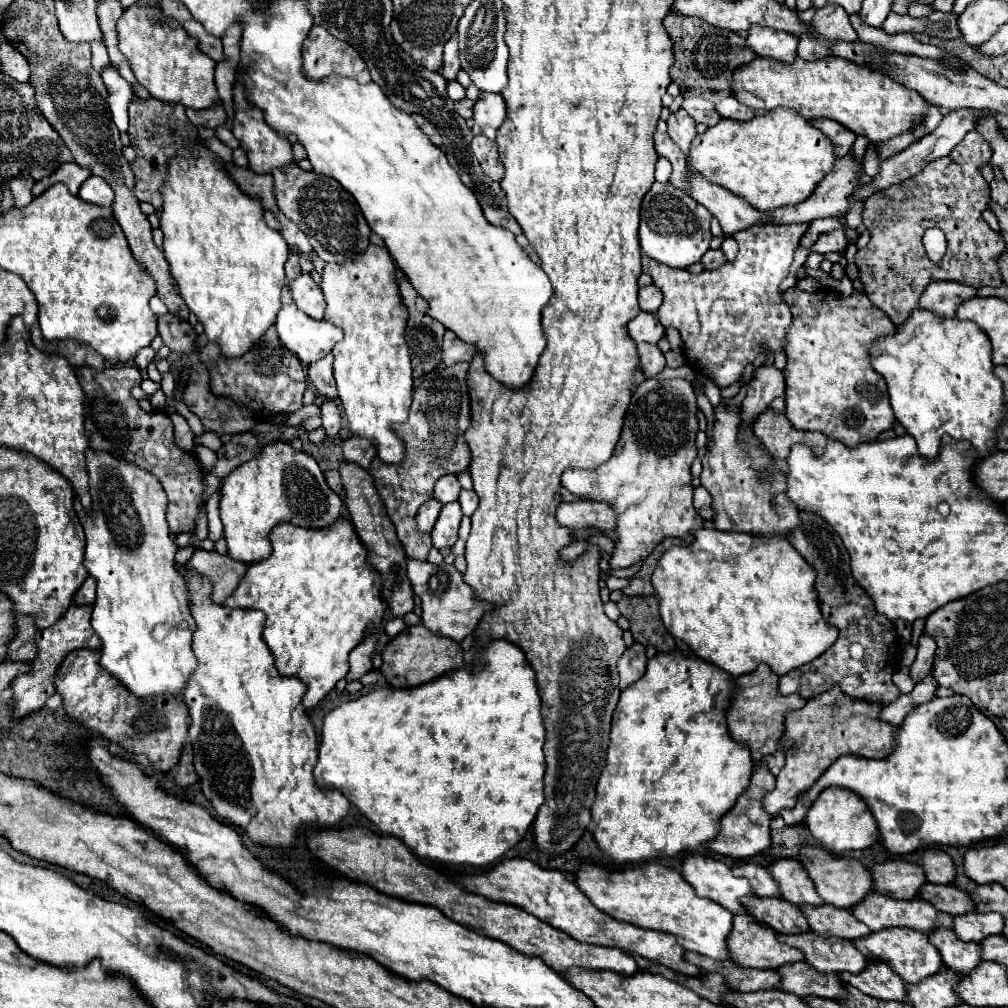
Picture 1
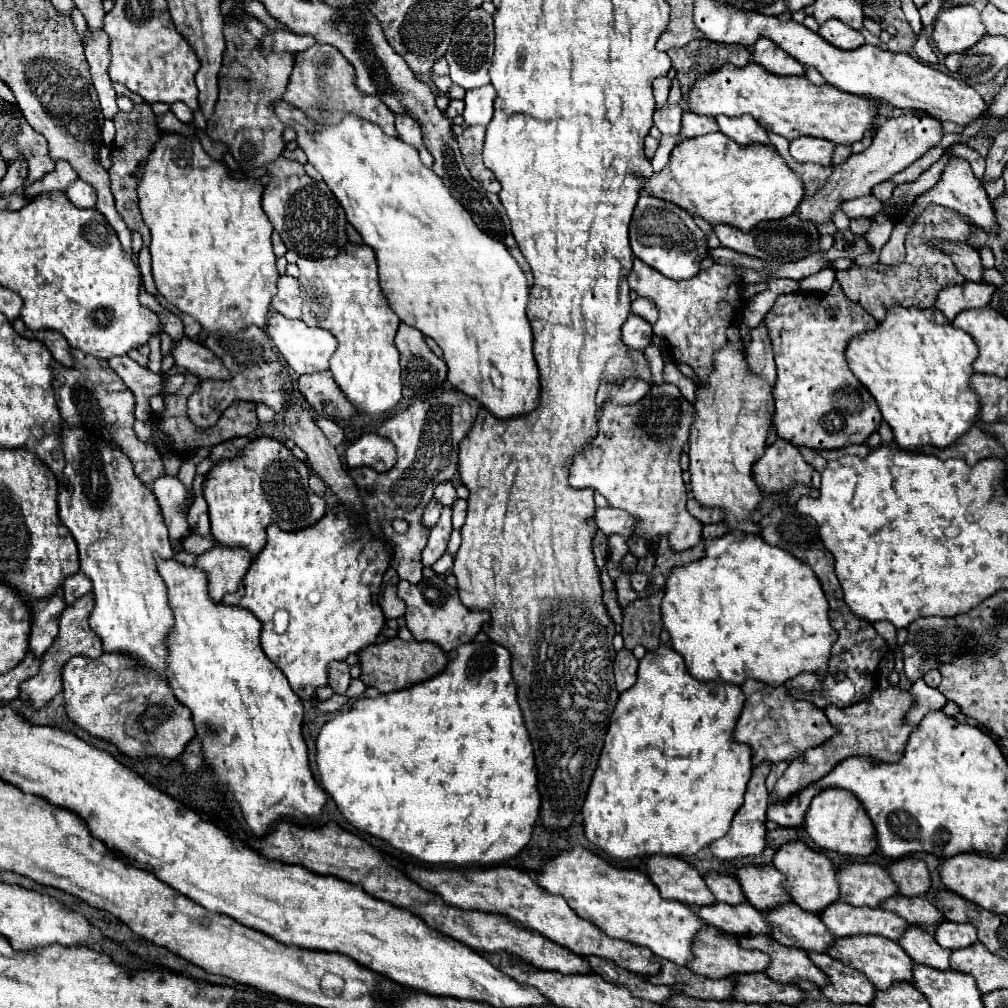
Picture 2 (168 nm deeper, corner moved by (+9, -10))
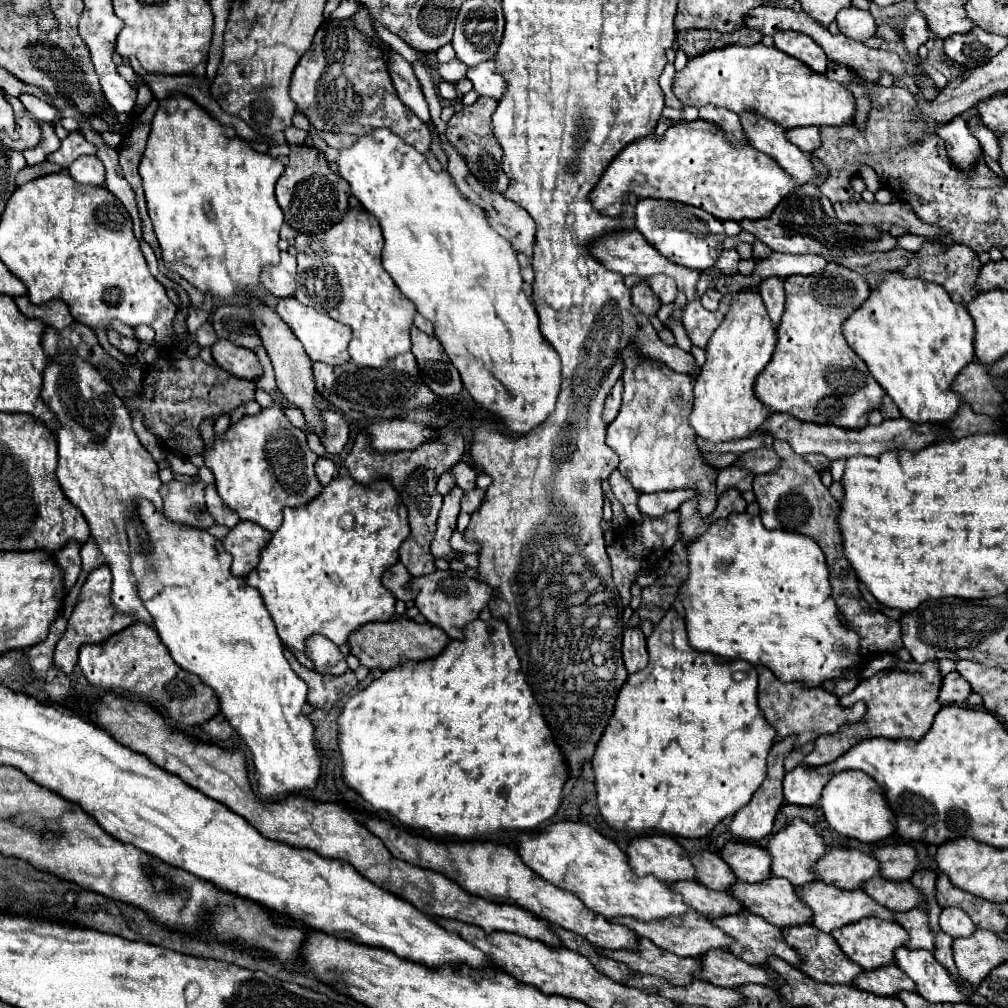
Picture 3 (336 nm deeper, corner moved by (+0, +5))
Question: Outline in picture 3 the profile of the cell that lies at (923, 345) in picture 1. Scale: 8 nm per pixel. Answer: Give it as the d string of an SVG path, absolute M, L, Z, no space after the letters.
M890 272L884 282L872 290L866 304L844 322L844 336L848 346L866 362L876 382L880 382L900 408L902 416L910 422L948 422L964 404L962 396L952 390L952 380L974 360L974 320L964 304L952 302L940 286Z

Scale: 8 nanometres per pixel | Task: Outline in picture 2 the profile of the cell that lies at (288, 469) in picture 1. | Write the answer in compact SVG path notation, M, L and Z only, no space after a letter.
M257 437L245 445L239 457L223 459L209 469L203 497L209 503L213 537L227 547L245 547L253 557L265 547L265 527L275 521L285 531L297 531L317 523L325 515L325 501L309 485L309 469L281 441Z

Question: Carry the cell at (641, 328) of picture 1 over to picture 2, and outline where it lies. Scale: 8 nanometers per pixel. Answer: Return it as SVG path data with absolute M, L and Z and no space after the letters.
M629 313L627 321L621 327L621 333L623 333L623 343L625 345L641 351L651 343L651 333L653 331L651 331L651 323L643 321L643 317L639 317L635 313Z

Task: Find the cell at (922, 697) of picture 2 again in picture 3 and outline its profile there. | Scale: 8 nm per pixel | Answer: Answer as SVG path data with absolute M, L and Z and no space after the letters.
M950 672L942 678L942 690L938 696L940 704L954 704L954 702L964 702L968 698L968 694L972 692L970 684L958 674L958 672Z

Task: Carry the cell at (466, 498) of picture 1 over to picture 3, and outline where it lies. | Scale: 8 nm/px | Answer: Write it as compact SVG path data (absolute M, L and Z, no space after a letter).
M474 488L474 490L468 490L462 498L462 512L468 512L472 514L480 504L482 504L482 498L484 498L484 490L480 488Z

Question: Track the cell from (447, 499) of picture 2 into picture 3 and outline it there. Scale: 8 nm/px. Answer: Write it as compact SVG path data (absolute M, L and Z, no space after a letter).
M460 462L452 468L452 474L454 474L454 480L456 480L456 486L462 488L464 492L472 490L476 486L476 470L466 464L466 462Z

